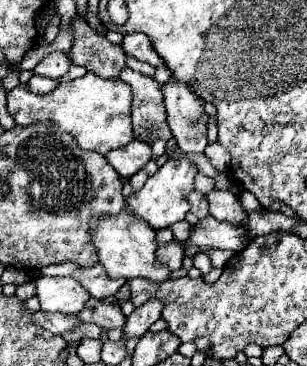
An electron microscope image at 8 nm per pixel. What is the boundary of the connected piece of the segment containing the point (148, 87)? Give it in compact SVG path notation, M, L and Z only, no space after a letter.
M124 68L120 72L120 80L132 86L134 136L148 144L152 144L156 138L170 140L172 134L166 124L166 110L160 84L154 78L148 78L130 68Z

